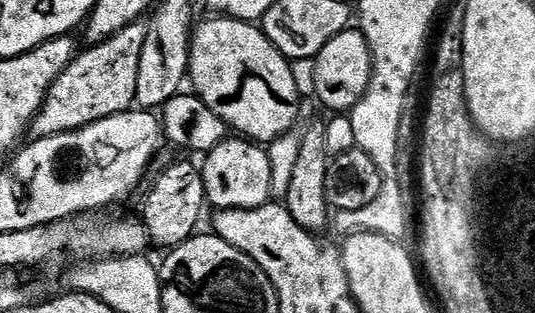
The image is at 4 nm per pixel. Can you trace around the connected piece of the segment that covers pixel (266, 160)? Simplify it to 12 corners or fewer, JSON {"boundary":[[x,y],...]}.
{"boundary":[[247,138],[203,157],[213,209],[273,199],[272,160]]}

